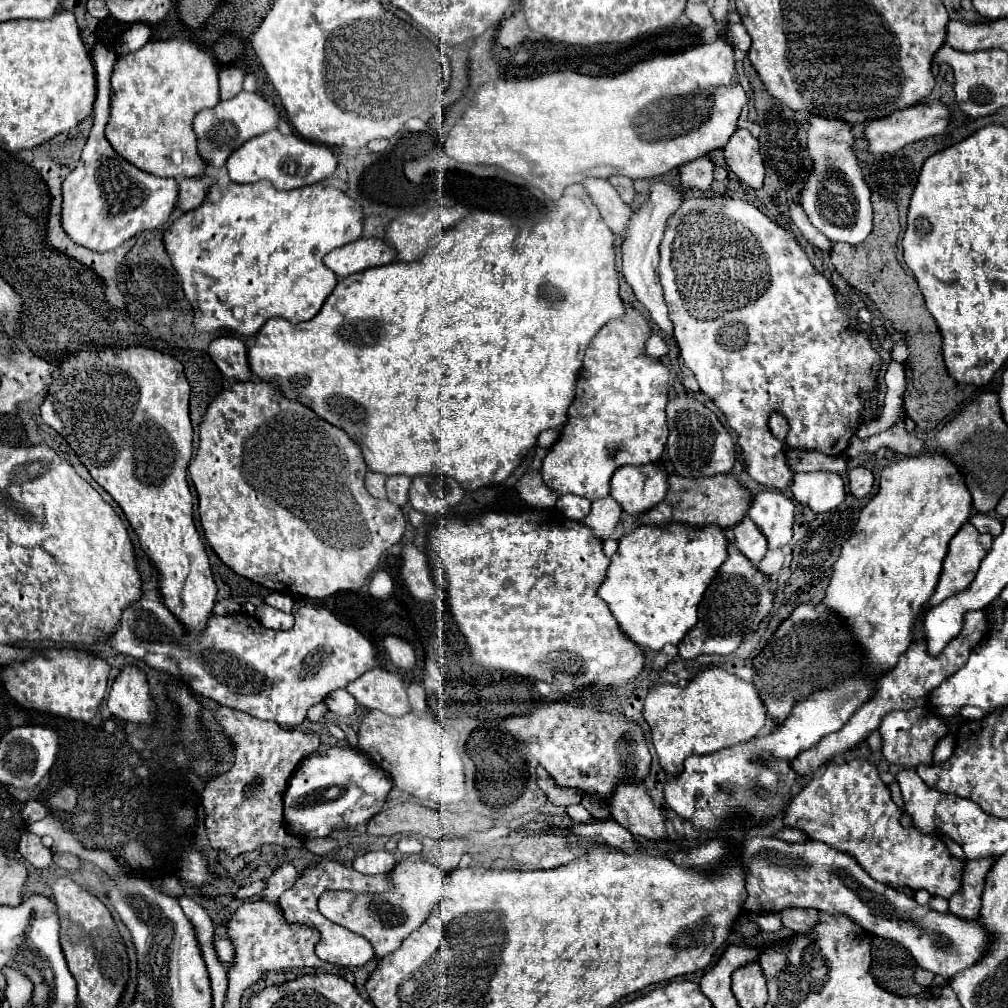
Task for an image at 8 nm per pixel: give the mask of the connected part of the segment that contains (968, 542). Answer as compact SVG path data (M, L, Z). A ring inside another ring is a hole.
M964 523L964 527L950 541L938 587L928 605L938 605L950 595L964 591L964 587L968 587L974 581L978 565L982 557L990 551L990 545L990 533L978 533L976 527Z

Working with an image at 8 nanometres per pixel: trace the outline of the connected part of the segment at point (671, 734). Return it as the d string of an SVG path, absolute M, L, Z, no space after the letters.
M712 667L698 673L688 687L652 687L644 701L644 719L652 729L652 743L660 755L662 769L668 775L680 775L688 755L714 753L756 737L764 727L766 707L752 683Z

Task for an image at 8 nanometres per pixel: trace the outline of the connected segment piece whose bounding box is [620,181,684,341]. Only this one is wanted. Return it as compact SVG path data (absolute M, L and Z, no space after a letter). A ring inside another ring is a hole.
M656 181L650 187L650 197L648 201L644 201L640 205L640 209L634 211L628 227L626 227L626 237L620 243L622 249L622 271L626 281L630 283L630 287L634 289L634 295L638 299L638 303L648 311L648 319L650 323L662 331L666 337L670 337L674 341L672 335L672 321L668 317L668 307L662 295L662 287L658 281L658 245L662 241L662 233L666 229L666 221L668 217L680 207L680 203L684 201L684 189L674 187L670 183L664 181Z

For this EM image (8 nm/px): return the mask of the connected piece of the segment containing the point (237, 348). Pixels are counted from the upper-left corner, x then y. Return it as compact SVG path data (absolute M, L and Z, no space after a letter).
M218 337L210 343L208 349L212 361L218 365L224 377L236 379L236 381L248 381L252 377L248 369L248 357L246 347L238 337Z

